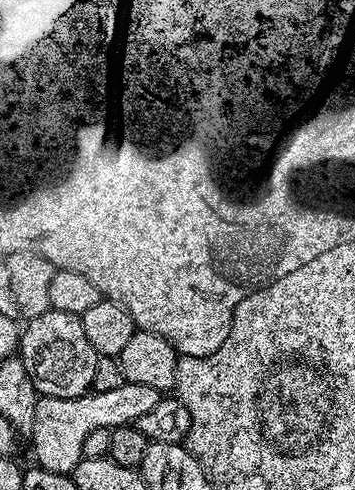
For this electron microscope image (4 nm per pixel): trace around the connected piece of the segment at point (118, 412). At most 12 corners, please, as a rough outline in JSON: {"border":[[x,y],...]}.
{"border":[[155,387],[80,397],[38,396],[31,444],[40,468],[72,474],[81,417],[132,425],[158,408]]}

